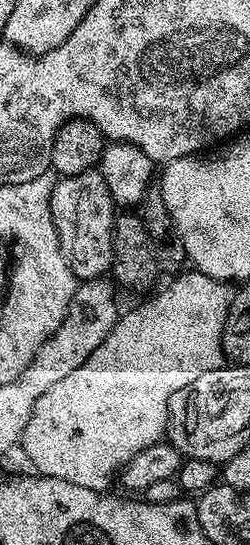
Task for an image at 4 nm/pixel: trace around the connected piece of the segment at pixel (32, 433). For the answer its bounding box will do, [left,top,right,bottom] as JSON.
[20,268,234,491]

